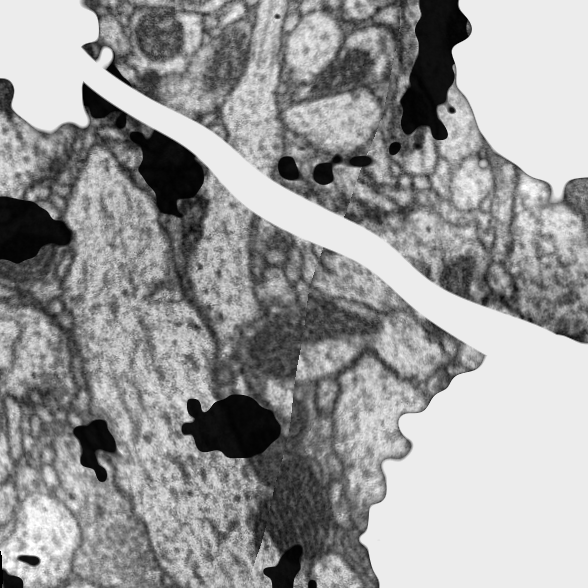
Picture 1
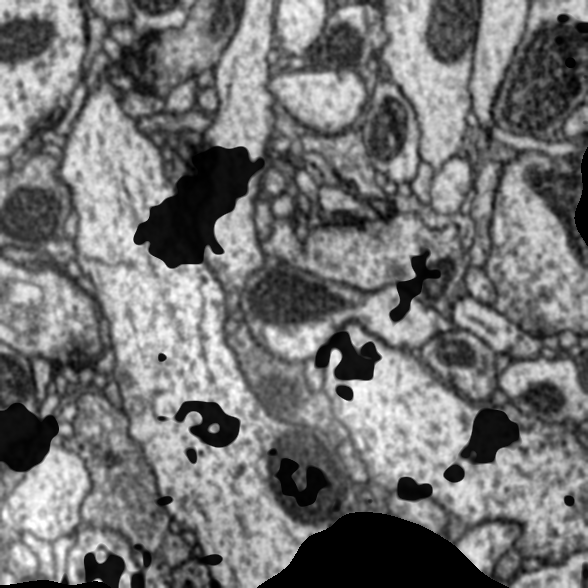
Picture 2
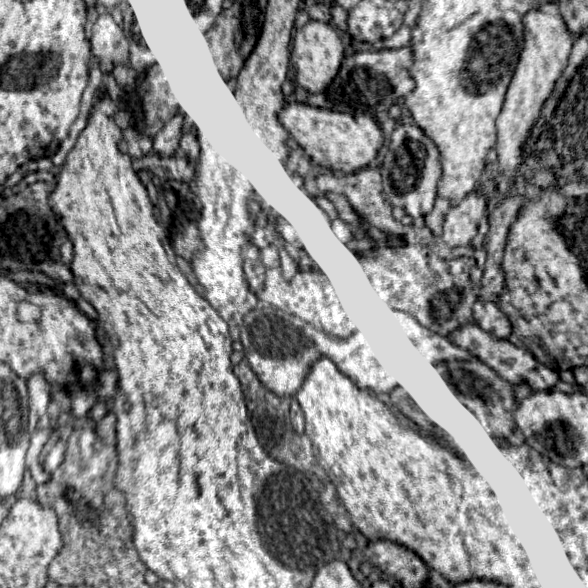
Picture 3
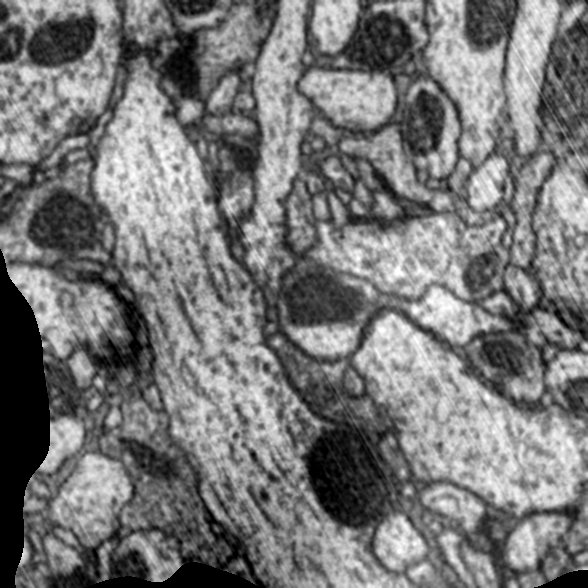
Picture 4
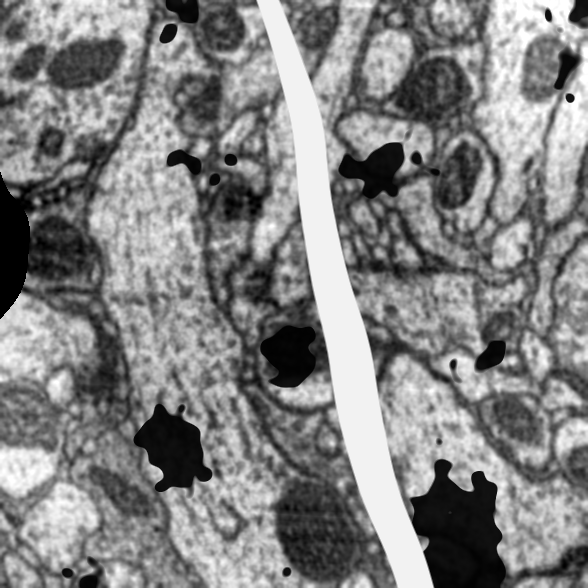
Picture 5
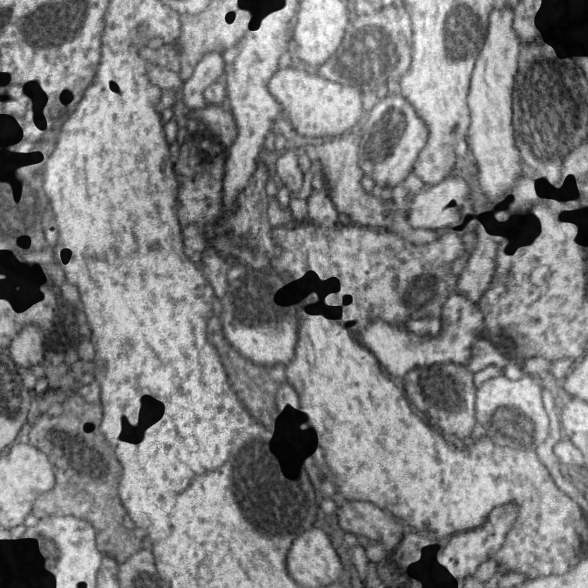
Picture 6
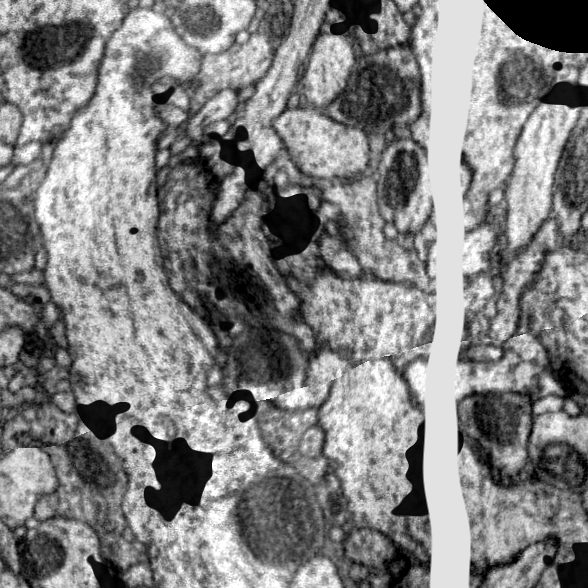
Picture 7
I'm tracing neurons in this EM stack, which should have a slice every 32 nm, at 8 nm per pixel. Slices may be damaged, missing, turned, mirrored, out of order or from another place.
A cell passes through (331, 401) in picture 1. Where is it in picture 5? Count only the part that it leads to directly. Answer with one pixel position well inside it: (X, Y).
(328, 440)

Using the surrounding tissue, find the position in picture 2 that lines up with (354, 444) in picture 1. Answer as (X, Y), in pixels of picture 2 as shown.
(354, 413)

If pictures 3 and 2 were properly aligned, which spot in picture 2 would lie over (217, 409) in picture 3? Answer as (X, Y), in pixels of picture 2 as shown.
(210, 379)

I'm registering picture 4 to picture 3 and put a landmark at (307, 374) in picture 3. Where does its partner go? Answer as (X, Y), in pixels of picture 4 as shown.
(368, 336)

